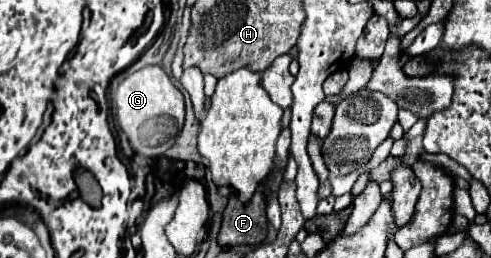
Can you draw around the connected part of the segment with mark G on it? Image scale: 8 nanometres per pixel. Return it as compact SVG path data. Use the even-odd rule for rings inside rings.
M145 66L139 72L127 76L117 88L117 120L121 130L129 136L129 142L137 154L145 156L163 156L177 140L177 134L185 122L185 104L183 94L173 86L169 74L163 66ZM169 108L181 108L181 118L169 116ZM161 110L167 116L159 116Z

